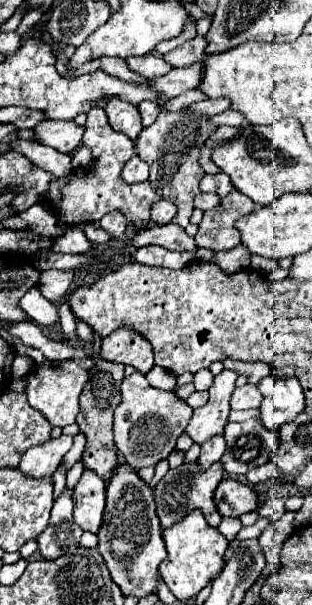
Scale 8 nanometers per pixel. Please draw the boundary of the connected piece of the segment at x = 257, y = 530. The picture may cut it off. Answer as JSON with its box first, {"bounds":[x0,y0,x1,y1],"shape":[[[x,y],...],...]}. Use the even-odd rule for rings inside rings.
{"bounds":[236,517,272,541],"shape":[[[258,517],[258,521],[256,521],[254,525],[248,525],[248,527],[242,527],[242,529],[240,529],[238,535],[236,535],[236,539],[238,539],[238,541],[258,539],[270,523],[272,523],[272,519],[268,519],[268,517]]]}

